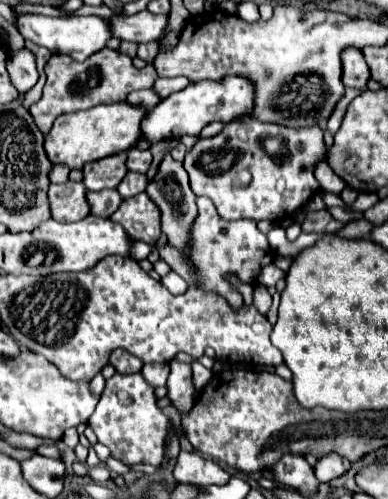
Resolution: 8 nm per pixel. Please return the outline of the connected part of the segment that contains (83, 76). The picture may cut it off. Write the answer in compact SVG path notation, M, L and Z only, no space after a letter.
M106 49L106 51L92 53L82 63L68 59L68 55L52 55L50 61L46 63L46 77L48 79L44 85L42 99L30 107L30 113L32 113L38 129L44 135L50 131L50 127L58 115L90 109L100 103L126 101L128 93L132 93L136 89L150 89L158 75L152 65L146 65L144 69L136 69L128 55L114 51L114 49Z

